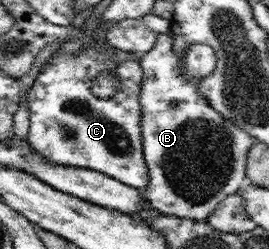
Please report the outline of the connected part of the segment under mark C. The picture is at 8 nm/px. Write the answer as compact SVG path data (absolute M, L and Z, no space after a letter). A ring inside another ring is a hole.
M88 44L72 54L57 50L45 63L27 97L30 118L27 141L31 148L52 164L98 171L129 187L144 190L148 186L149 170L144 160L141 134L140 90L144 74L139 60L115 64L103 52L95 50L94 45ZM102 72L111 72L121 81L120 91L112 99L100 99L92 94L92 82Z

